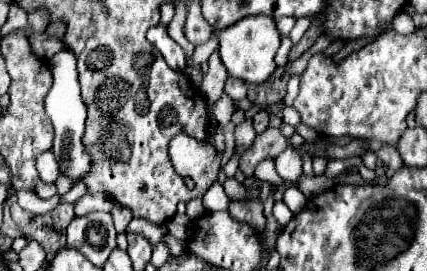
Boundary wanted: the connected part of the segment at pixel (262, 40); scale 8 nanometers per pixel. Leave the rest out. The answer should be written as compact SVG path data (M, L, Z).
M246 16L244 20L238 20L236 24L228 26L218 34L220 40L220 60L228 72L230 78L238 78L246 84L260 86L268 82L272 72L276 70L274 56L280 48L280 30L276 28L276 22L268 16Z

